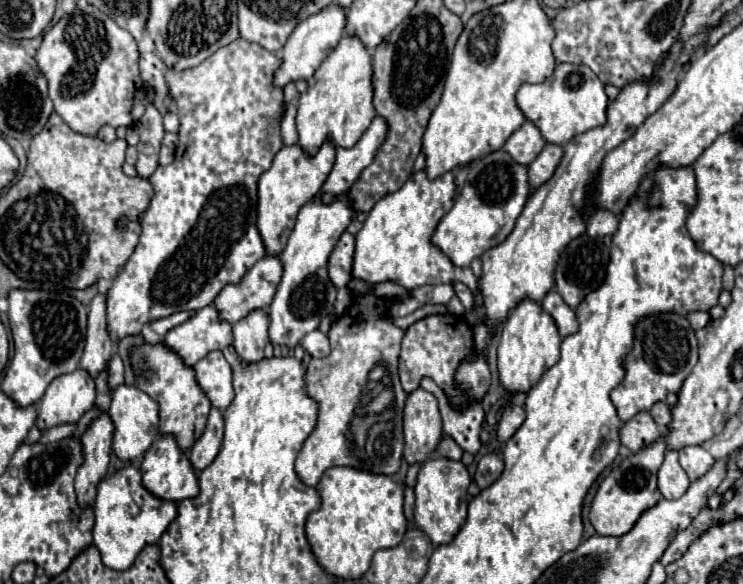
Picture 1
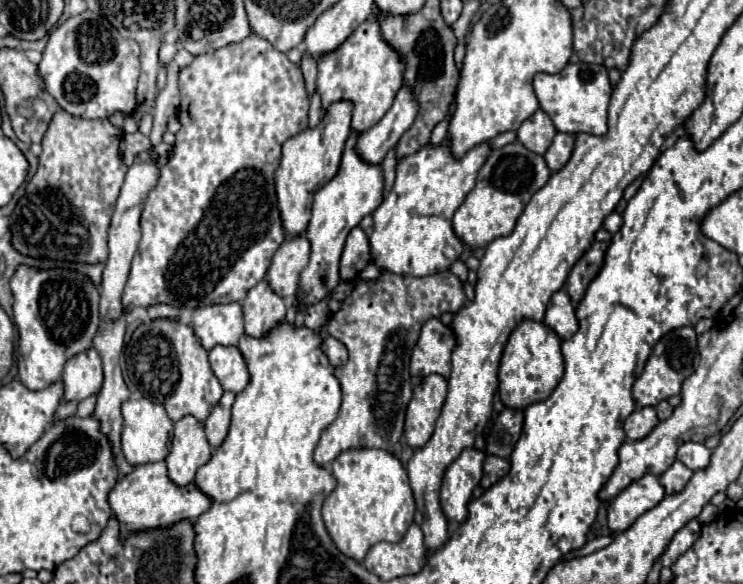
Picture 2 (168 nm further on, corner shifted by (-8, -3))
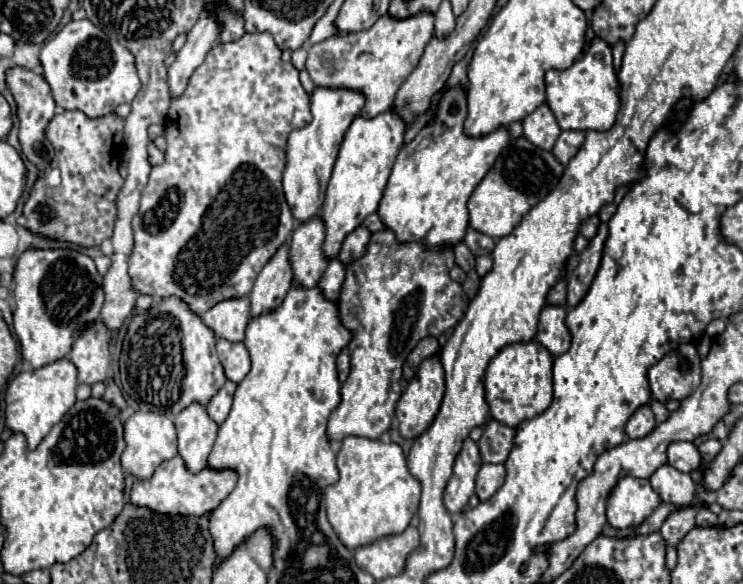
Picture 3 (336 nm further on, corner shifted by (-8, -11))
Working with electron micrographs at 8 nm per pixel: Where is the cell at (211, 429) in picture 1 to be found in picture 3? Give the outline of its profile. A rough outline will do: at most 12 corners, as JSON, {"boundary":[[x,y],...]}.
{"boundary":[[226,381],[206,405],[218,425],[232,407],[234,381]]}

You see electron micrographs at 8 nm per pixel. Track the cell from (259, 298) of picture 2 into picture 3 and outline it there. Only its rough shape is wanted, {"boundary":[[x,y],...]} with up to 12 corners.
{"boundary":[[284,243],[264,265],[252,315],[278,307],[294,275]]}

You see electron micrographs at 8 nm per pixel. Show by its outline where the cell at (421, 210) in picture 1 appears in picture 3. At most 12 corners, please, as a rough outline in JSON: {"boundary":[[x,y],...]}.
{"boundary":[[466,91],[400,149],[378,207],[400,241],[464,239],[510,141],[466,135]]}

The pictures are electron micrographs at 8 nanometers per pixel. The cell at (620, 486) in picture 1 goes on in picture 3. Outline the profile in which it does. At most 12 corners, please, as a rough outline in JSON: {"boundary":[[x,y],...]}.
{"boundary":[[622,477],[608,495],[614,529],[640,525],[660,505],[648,479]]}

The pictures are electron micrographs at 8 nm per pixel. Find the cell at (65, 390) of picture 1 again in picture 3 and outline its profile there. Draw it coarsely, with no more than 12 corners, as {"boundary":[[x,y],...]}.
{"boundary":[[88,323],[68,357],[80,383],[110,371],[110,329]]}

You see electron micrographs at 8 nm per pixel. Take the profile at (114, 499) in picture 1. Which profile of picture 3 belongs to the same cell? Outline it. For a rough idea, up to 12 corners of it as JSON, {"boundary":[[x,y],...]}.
{"boundary":[[180,455],[136,481],[130,501],[204,515],[236,485],[232,469],[190,473]]}

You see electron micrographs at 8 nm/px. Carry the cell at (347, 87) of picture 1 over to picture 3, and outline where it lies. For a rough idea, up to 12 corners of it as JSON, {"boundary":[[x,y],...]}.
{"boundary":[[386,13],[312,45],[314,85],[362,91],[364,117],[392,107],[434,13]]}

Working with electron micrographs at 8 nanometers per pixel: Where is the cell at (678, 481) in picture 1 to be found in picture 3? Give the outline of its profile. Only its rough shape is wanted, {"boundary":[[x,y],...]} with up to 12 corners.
{"boundary":[[662,465],[650,477],[664,503],[688,505],[696,485],[688,473]]}

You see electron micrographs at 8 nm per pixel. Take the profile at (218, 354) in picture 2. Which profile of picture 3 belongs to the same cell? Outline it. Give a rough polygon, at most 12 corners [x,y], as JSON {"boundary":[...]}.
{"boundary":[[216,339],[226,377],[240,383],[250,371],[244,343]]}

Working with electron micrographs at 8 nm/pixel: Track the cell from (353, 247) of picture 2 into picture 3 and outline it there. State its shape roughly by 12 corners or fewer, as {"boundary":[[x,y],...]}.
{"boundary":[[364,225],[344,239],[338,259],[348,265],[364,255],[370,233]]}

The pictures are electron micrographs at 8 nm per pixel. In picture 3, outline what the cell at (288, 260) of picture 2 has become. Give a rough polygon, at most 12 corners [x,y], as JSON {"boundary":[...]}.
{"boundary":[[320,215],[290,239],[294,283],[314,287],[326,271]]}

